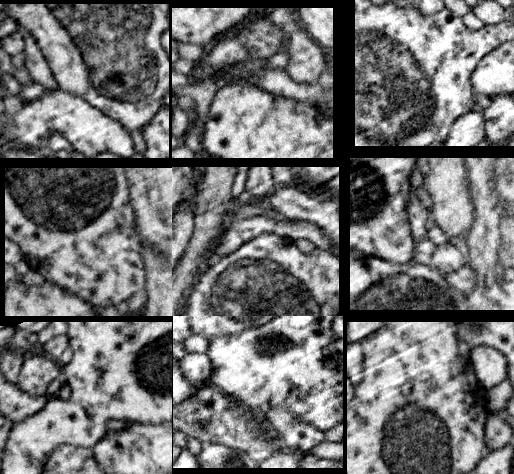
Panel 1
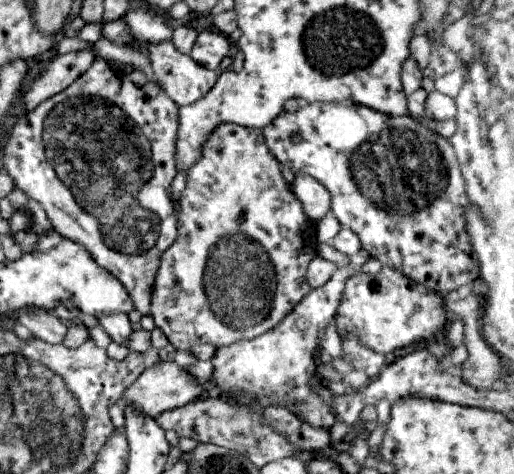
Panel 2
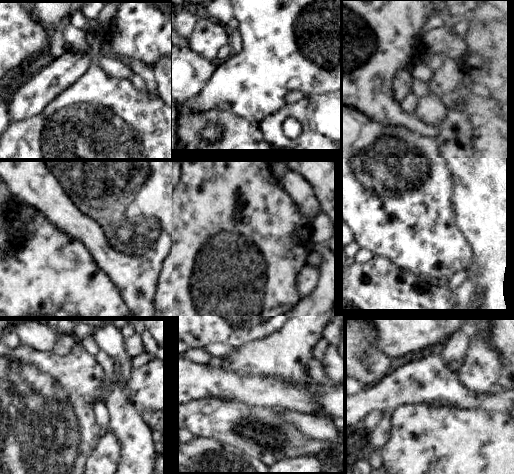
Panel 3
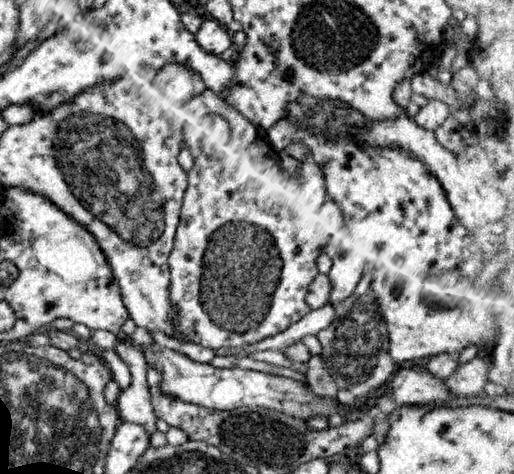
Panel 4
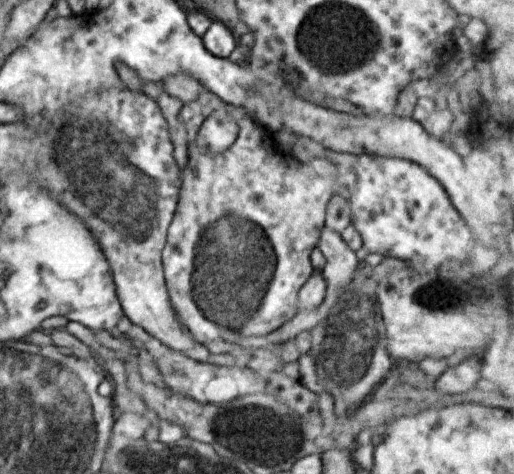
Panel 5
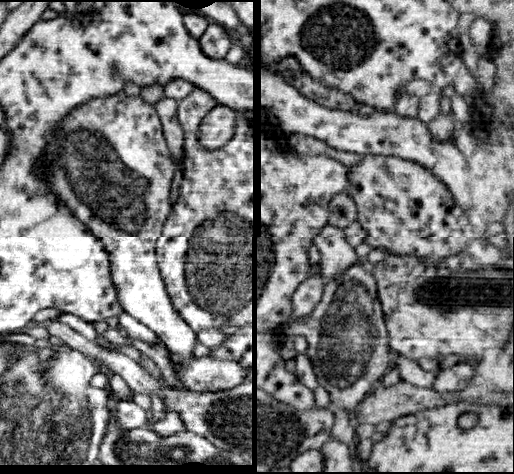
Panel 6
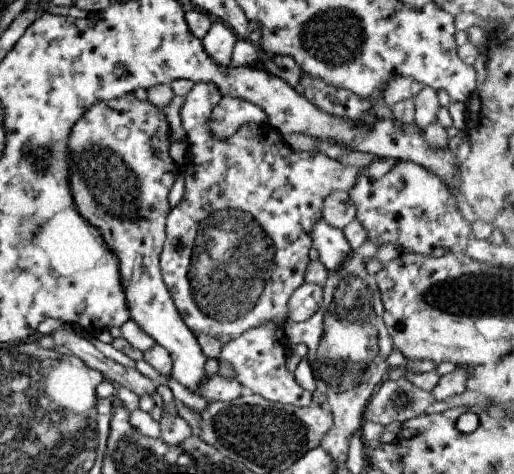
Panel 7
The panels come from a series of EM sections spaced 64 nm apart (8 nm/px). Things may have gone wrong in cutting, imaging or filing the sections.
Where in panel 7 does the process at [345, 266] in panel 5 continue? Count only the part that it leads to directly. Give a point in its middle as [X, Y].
[331, 248]

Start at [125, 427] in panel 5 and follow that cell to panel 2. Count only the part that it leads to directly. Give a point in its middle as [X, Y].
[111, 463]

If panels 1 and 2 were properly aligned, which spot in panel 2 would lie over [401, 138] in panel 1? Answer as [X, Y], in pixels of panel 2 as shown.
[46, 467]

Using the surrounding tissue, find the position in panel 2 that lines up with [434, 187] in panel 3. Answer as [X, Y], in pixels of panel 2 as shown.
[443, 195]

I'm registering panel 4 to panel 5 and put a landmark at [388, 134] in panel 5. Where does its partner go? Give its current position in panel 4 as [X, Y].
[383, 131]

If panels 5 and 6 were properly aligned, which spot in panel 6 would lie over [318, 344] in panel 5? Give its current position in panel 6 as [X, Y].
[317, 341]

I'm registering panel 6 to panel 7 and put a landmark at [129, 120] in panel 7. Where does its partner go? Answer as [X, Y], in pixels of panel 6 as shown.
[124, 122]

